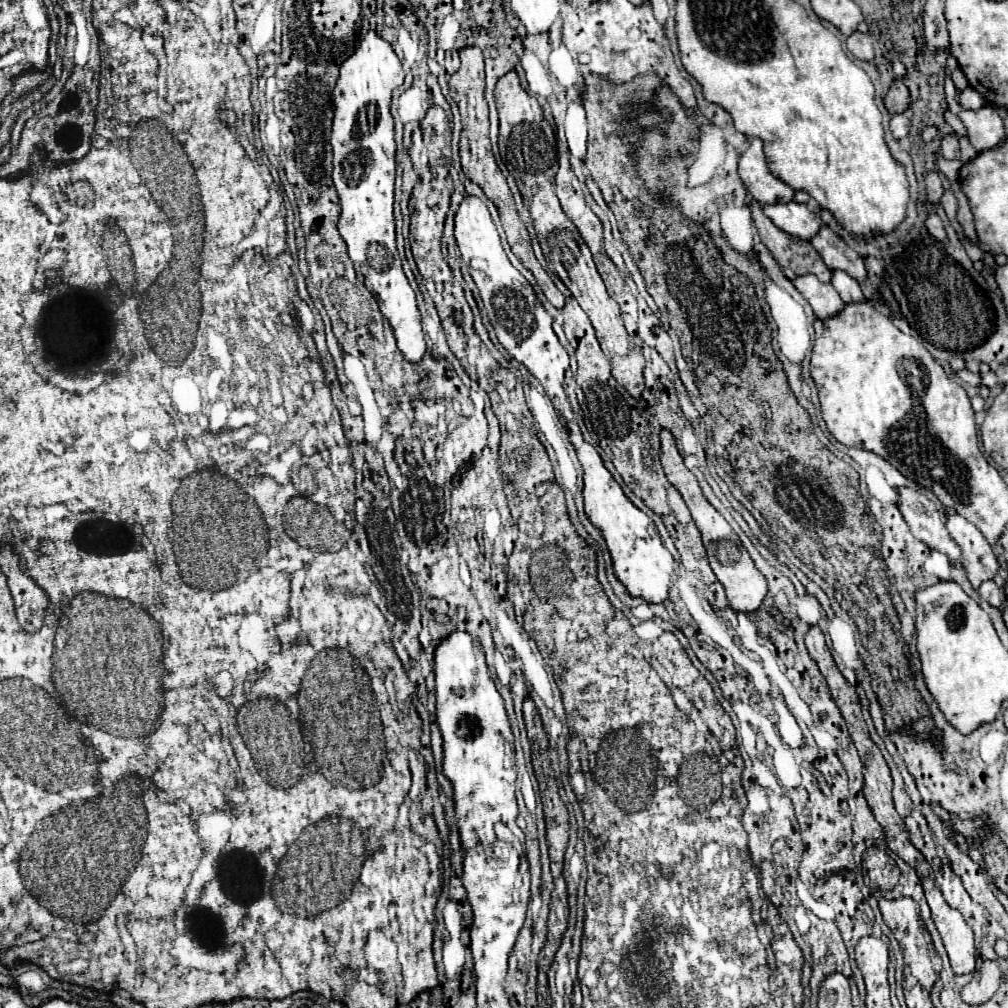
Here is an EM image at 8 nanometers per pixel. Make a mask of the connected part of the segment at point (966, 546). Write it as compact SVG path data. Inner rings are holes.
M947 514L945 526L963 554L963 568L967 572L973 588L979 588L981 582L991 580L999 568L999 562L985 540L985 536L959 514Z

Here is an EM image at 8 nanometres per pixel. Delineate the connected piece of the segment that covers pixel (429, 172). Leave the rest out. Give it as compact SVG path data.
M431 106L427 110L427 116L423 118L419 126L419 136L413 138L413 146L409 148L409 156L413 160L413 168L419 176L419 182L415 184L409 200L409 212L411 212L411 252L415 258L415 264L419 268L419 274L425 280L425 288L429 296L433 298L435 306L441 306L441 290L447 282L451 282L453 272L445 262L445 256L441 252L441 236L443 236L443 222L449 210L449 198L453 194L453 180L449 176L449 166L443 156L445 146L445 132L447 132L447 114L439 106Z

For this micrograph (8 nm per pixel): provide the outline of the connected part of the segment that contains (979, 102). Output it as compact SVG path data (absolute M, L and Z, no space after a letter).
M965 88L965 90L961 92L961 96L959 96L959 104L961 104L963 108L981 108L981 106L985 104L985 100L983 100L983 96L981 96L977 90Z

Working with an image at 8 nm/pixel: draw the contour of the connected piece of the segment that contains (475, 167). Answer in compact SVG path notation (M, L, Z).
M471 46L471 48L463 48L461 52L461 68L451 76L449 80L449 94L451 98L457 102L459 112L461 112L461 120L463 120L463 132L461 132L461 140L459 140L459 156L461 156L461 166L463 166L463 174L479 184L483 188L483 192L487 194L487 198L491 198L501 214L501 224L505 228L507 234L507 242L513 250L513 254L521 260L521 264L535 276L537 284L541 286L545 298L555 306L555 308L563 308L565 304L565 296L557 290L557 286L553 284L553 280L549 278L549 274L541 268L541 264L537 262L533 248L531 248L531 238L529 232L525 228L525 224L521 222L517 210L515 210L515 202L513 202L513 194L505 182L505 176L501 174L499 166L495 164L493 152L491 152L491 142L489 142L489 110L487 110L487 102L485 102L485 70L484 58L479 48Z

